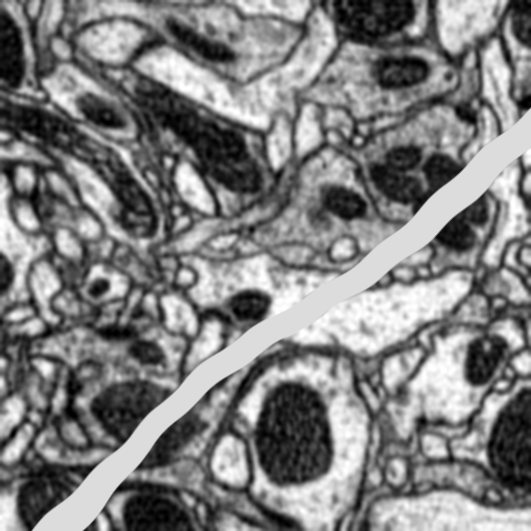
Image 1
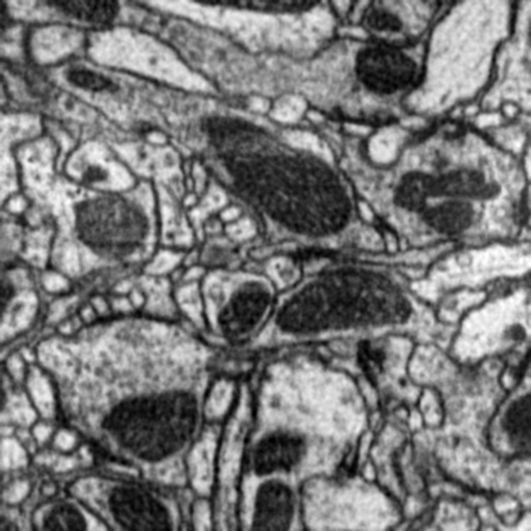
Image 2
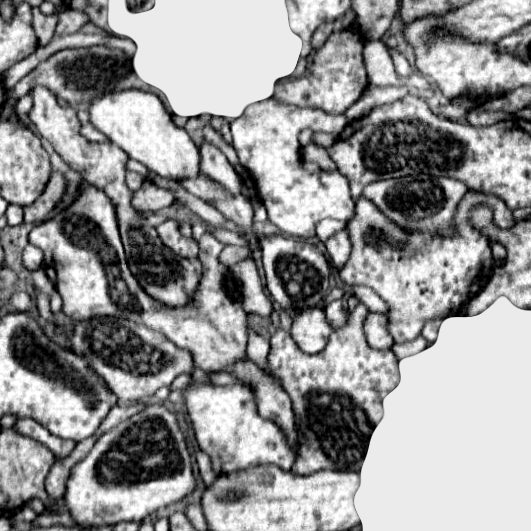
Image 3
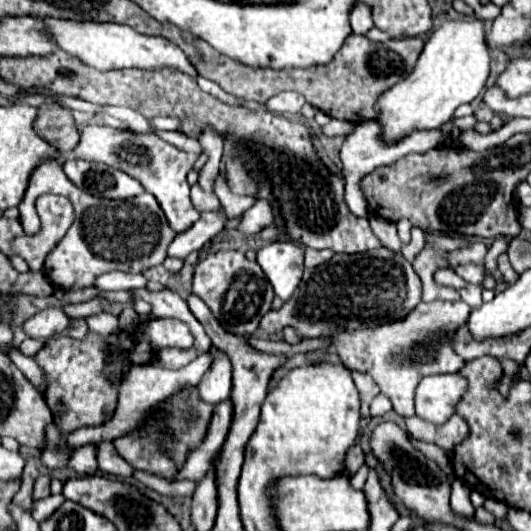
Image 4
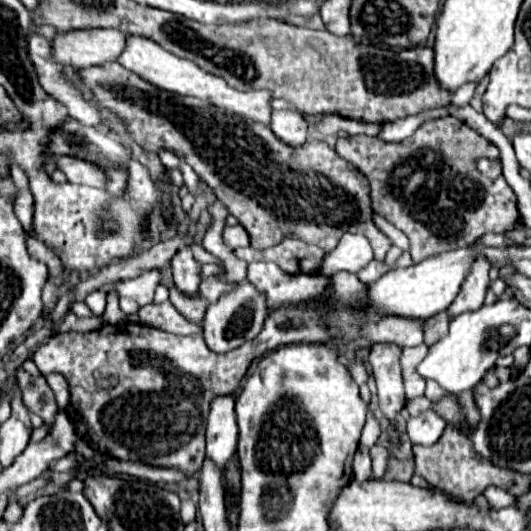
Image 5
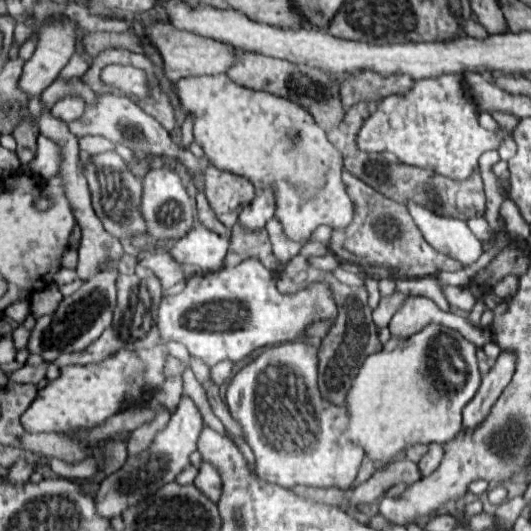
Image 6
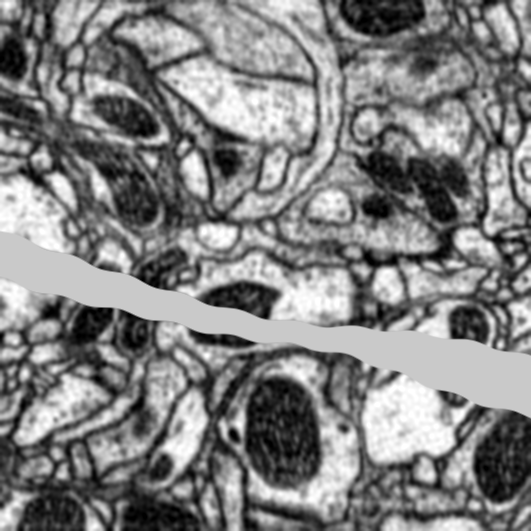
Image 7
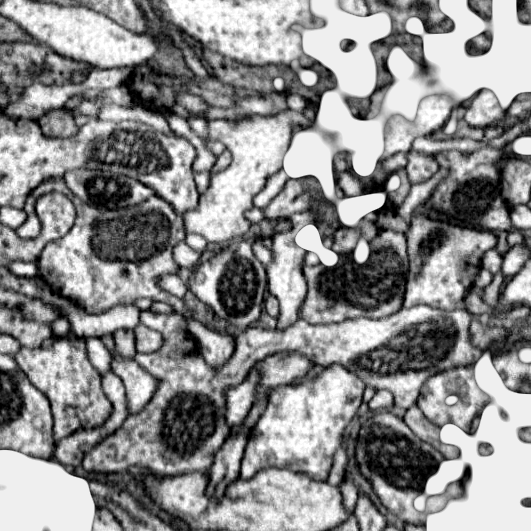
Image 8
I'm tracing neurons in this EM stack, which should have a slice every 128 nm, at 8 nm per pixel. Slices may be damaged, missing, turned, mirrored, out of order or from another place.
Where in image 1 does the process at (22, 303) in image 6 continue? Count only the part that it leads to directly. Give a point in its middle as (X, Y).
(19, 314)

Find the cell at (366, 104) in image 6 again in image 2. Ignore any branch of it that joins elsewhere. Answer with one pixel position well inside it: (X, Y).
(453, 184)

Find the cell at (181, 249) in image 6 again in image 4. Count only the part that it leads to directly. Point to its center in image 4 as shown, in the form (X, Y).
(261, 216)

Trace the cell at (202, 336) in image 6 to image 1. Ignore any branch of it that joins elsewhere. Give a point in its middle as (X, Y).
(254, 289)

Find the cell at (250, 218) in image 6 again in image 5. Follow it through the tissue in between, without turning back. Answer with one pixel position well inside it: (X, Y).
(290, 127)

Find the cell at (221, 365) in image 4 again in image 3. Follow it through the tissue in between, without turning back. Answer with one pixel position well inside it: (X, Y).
(310, 331)

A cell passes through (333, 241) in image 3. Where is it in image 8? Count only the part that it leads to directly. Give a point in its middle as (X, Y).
(185, 257)

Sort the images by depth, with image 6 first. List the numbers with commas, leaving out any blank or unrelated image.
6, 7, 1, 5, 2, 4, 8, 3

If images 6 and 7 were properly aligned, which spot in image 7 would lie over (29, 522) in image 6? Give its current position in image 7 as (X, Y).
(27, 529)

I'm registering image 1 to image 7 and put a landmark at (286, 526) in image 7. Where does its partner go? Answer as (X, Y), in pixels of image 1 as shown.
(298, 516)

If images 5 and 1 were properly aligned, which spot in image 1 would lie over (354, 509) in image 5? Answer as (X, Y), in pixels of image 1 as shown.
(362, 518)

